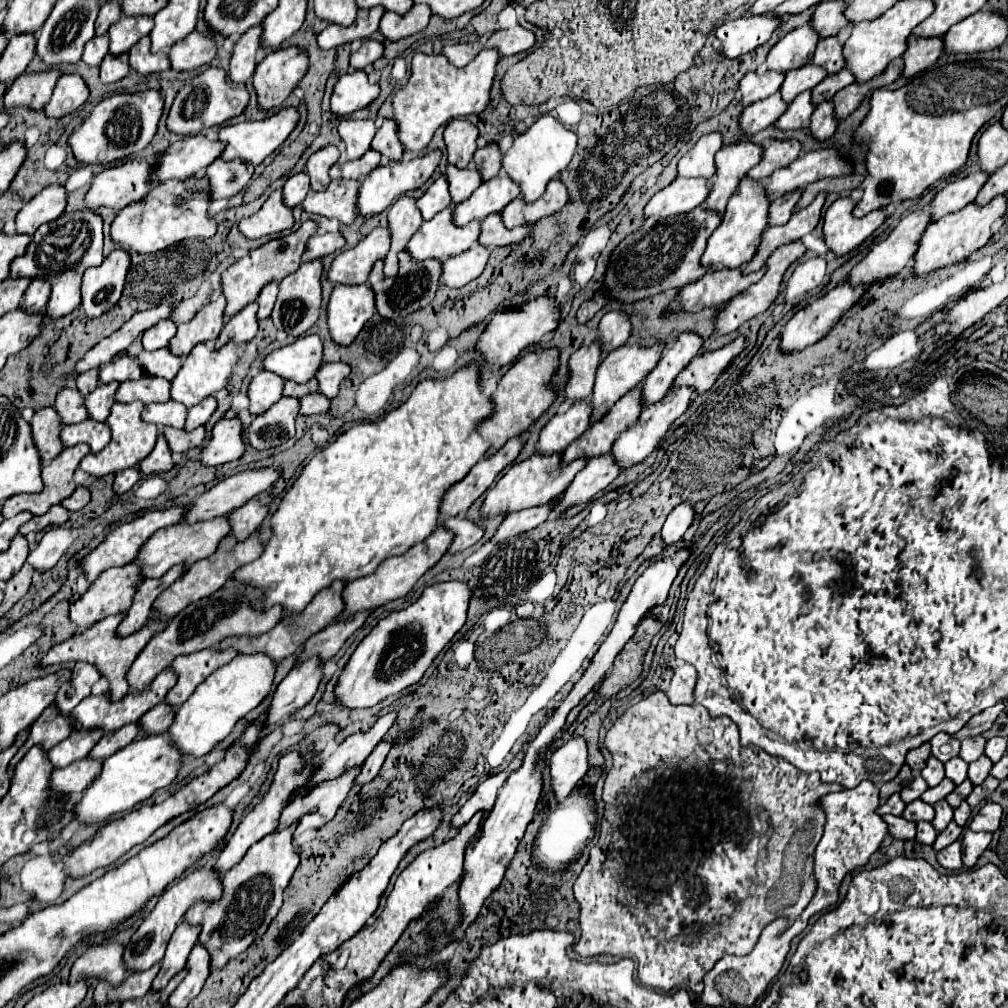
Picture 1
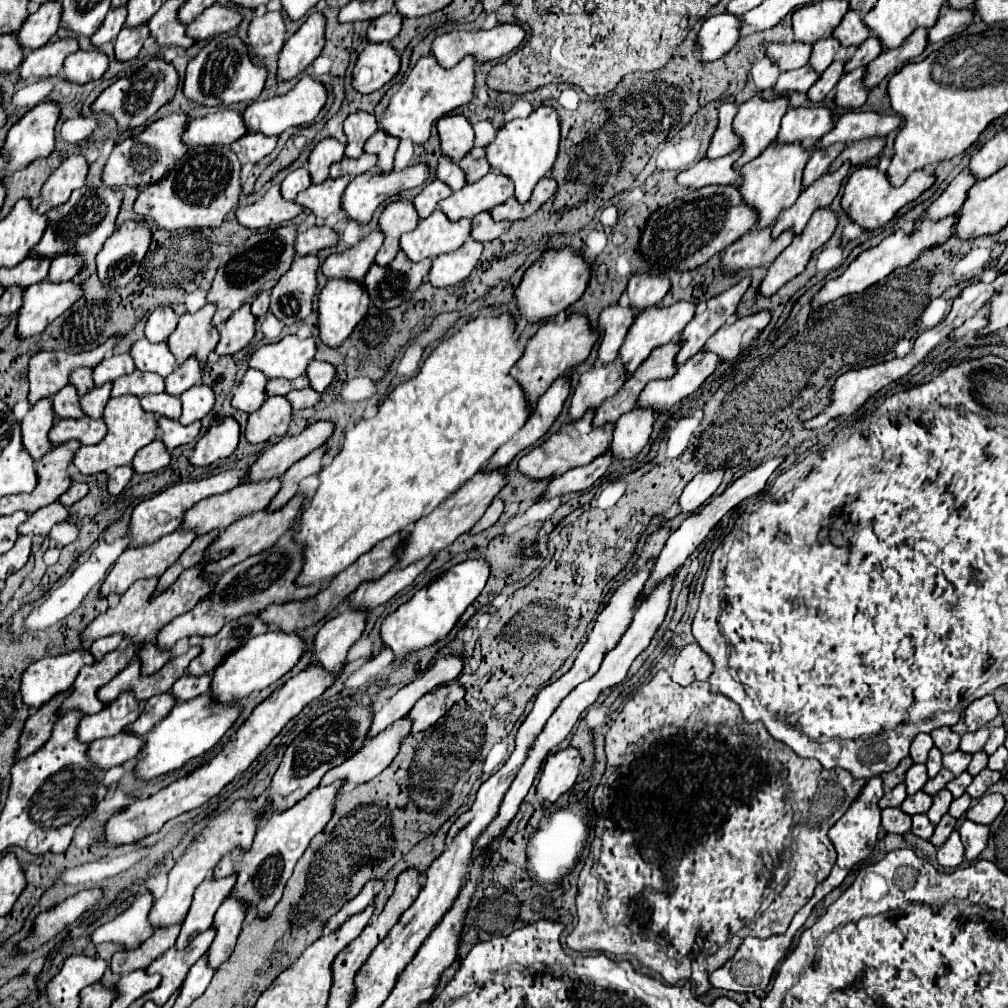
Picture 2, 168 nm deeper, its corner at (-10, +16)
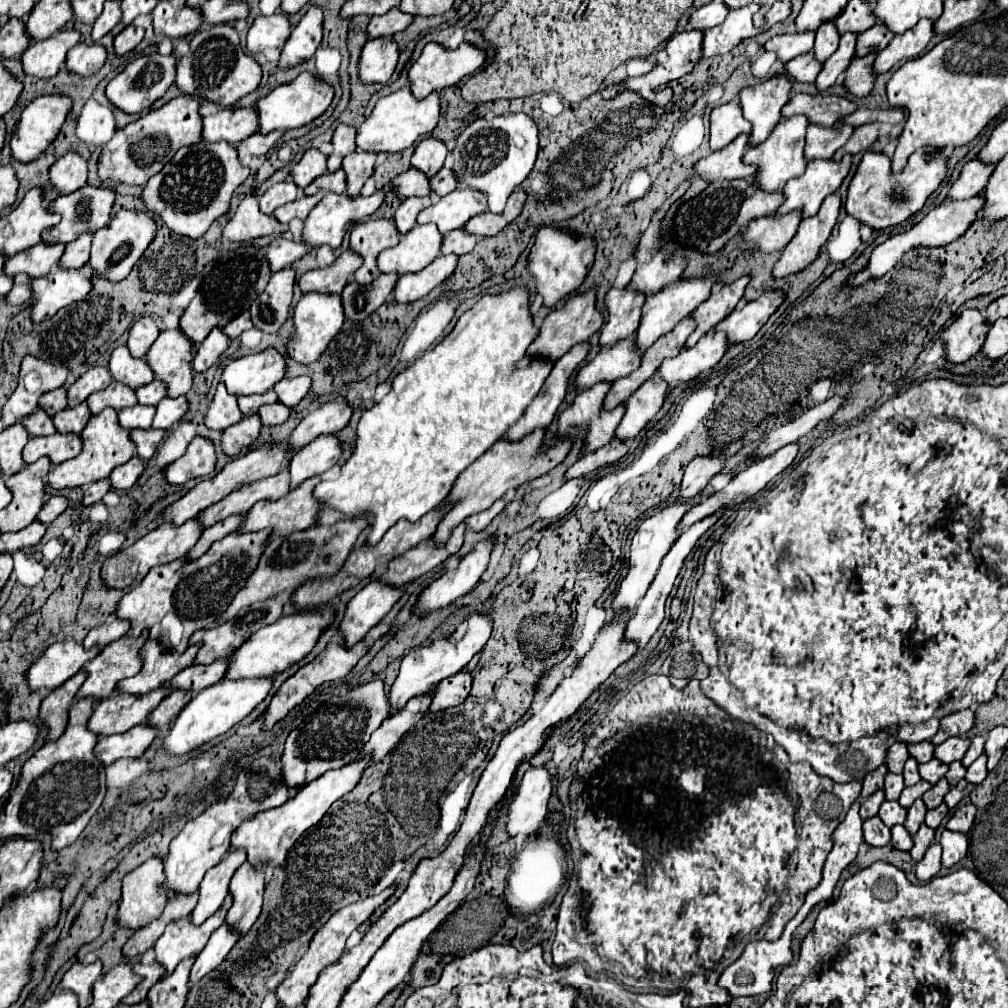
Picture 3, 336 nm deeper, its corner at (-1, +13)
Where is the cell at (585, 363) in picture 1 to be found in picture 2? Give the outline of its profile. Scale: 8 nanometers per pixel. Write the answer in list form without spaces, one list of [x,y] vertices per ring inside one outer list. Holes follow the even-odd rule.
[[[612,304],[612,306],[604,308],[604,312],[600,314],[600,320],[598,320],[600,334],[602,334],[602,342],[598,348],[598,360],[602,364],[616,360],[618,350],[624,344],[624,338],[628,334],[628,328],[632,326],[634,318],[636,318],[636,310],[632,310],[630,306]]]

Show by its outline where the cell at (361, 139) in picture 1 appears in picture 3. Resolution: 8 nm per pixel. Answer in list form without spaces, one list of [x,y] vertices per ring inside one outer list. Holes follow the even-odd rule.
[[[339,123],[335,133],[333,133],[333,153],[329,155],[327,167],[329,171],[337,171],[341,167],[341,161],[345,159],[347,153],[353,153],[357,149],[355,145],[355,137],[357,137],[357,129],[345,123]]]

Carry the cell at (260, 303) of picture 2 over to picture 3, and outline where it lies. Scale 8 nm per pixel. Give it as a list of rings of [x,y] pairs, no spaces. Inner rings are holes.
[[[243,311],[239,317],[235,317],[233,321],[229,321],[229,323],[225,325],[225,331],[227,331],[227,335],[229,335],[231,339],[235,339],[235,337],[239,337],[243,331],[247,331],[247,329],[251,329],[251,327],[253,327],[251,315],[249,315],[249,311]]]

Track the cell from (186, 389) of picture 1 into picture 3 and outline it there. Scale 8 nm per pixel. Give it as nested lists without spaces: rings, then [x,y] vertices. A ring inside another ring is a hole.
[[[153,379],[151,383],[137,389],[137,399],[143,405],[157,405],[167,395],[167,385],[161,379]]]

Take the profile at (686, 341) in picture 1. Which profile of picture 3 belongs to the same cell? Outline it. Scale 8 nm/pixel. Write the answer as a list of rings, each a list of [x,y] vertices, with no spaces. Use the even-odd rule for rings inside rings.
[[[741,277],[729,285],[725,285],[723,289],[715,289],[707,301],[703,301],[693,313],[691,317],[697,321],[697,329],[689,335],[685,347],[693,347],[703,335],[709,333],[709,329],[713,329],[719,321],[723,321],[739,303],[739,299],[743,297],[743,291],[749,283],[749,277]]]

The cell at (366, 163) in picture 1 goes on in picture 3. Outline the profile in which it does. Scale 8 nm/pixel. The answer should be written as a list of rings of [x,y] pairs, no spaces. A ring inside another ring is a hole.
[[[335,171],[335,173],[327,173],[319,179],[319,187],[325,191],[335,191],[335,193],[343,193],[347,189],[347,177],[345,171]]]

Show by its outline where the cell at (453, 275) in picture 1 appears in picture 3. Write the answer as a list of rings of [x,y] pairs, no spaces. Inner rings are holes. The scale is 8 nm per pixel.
[[[439,255],[439,259],[431,263],[431,267],[425,267],[423,271],[411,275],[401,275],[399,283],[395,285],[395,299],[399,303],[411,303],[425,297],[431,289],[435,289],[453,275],[457,259],[457,255]]]

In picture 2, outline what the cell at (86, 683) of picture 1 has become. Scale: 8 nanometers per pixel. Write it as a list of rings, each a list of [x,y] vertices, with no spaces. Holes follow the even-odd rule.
[[[106,636],[106,638],[100,638],[100,640],[96,640],[96,642],[90,646],[90,652],[92,652],[92,656],[94,656],[96,660],[100,660],[104,654],[112,652],[114,648],[118,648],[118,644],[122,642],[122,638],[124,638],[124,636]]]

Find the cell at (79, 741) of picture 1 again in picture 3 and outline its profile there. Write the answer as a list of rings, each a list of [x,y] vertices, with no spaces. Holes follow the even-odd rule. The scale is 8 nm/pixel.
[[[167,689],[151,691],[151,695],[117,693],[95,705],[87,727],[99,737],[125,733],[131,727],[143,723],[143,719],[147,719],[149,711],[155,707],[155,703],[159,703],[159,699],[163,699],[163,695],[167,695]]]

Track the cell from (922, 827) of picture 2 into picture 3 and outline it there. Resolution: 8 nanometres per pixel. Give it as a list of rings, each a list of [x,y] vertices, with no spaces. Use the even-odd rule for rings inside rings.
[[[895,825],[891,829],[891,845],[897,847],[897,849],[903,849],[903,851],[909,851],[913,847],[913,837],[911,833],[907,833],[907,829],[903,825]]]

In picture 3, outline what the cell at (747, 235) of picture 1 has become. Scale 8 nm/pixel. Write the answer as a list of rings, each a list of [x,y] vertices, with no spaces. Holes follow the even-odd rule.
[[[801,115],[785,119],[785,121],[781,121],[775,127],[773,135],[767,137],[767,141],[763,141],[757,147],[747,149],[747,153],[743,155],[743,163],[757,167],[757,175],[753,179],[753,185],[757,189],[763,189],[767,193],[779,193],[789,179],[795,179],[795,177],[803,175],[805,165],[807,165],[807,161],[803,157],[803,145],[805,145],[805,129],[807,129],[807,125],[809,125],[807,119],[803,119]]]

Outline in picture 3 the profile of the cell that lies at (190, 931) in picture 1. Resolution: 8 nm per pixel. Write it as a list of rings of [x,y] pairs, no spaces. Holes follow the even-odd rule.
[[[229,851],[227,857],[223,857],[223,861],[215,867],[211,867],[211,871],[207,871],[207,875],[203,877],[201,885],[199,885],[199,901],[195,905],[195,909],[191,911],[191,923],[193,925],[201,925],[207,917],[211,917],[221,903],[225,901],[227,893],[229,893],[229,881],[233,877],[233,873],[239,869],[239,865],[245,863],[245,851]]]

